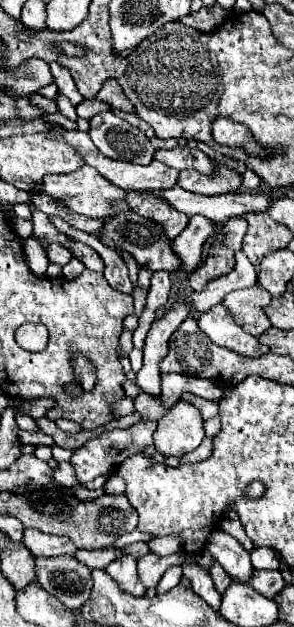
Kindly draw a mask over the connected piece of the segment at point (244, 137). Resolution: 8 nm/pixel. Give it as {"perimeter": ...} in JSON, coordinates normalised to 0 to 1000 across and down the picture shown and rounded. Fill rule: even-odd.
{"perimeter":[[[738,188],[738,195],[724,195],[724,220],[738,226],[752,226],[752,230],[820,233],[847,246],[895,246],[895,236],[874,233],[874,226],[861,223],[854,211],[827,198],[786,195],[772,188]]]}

